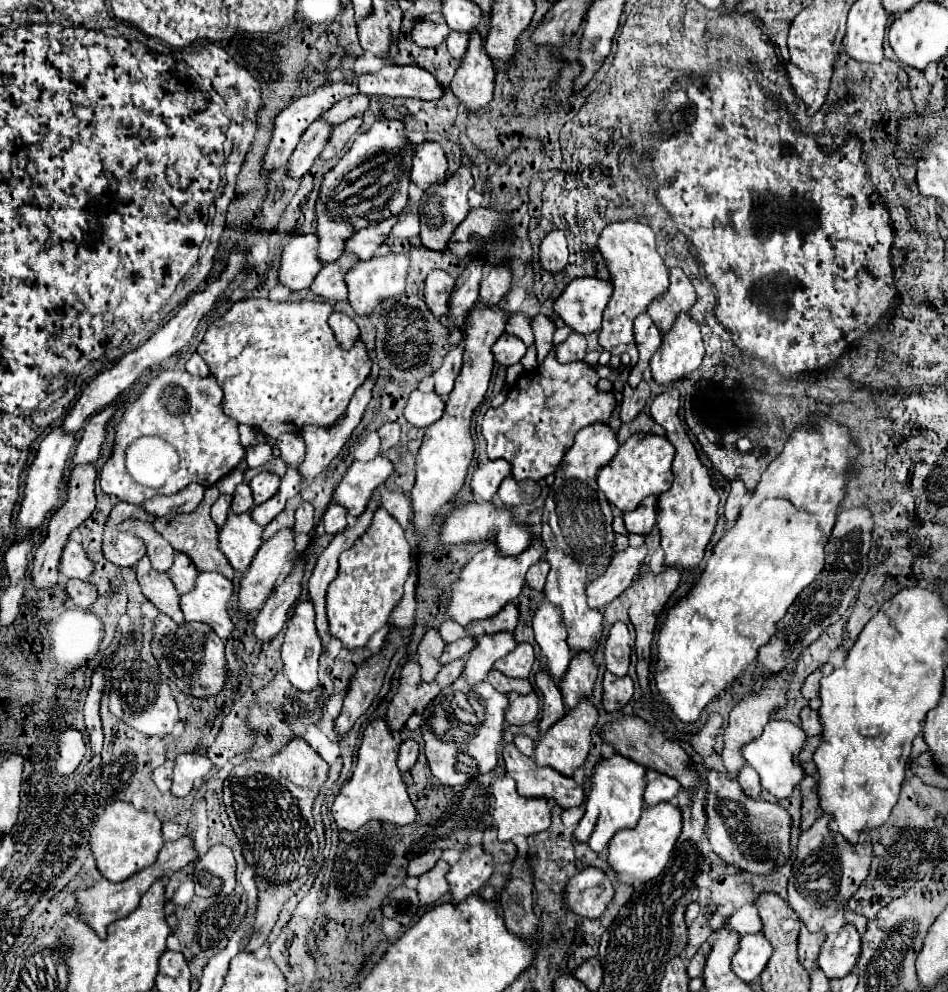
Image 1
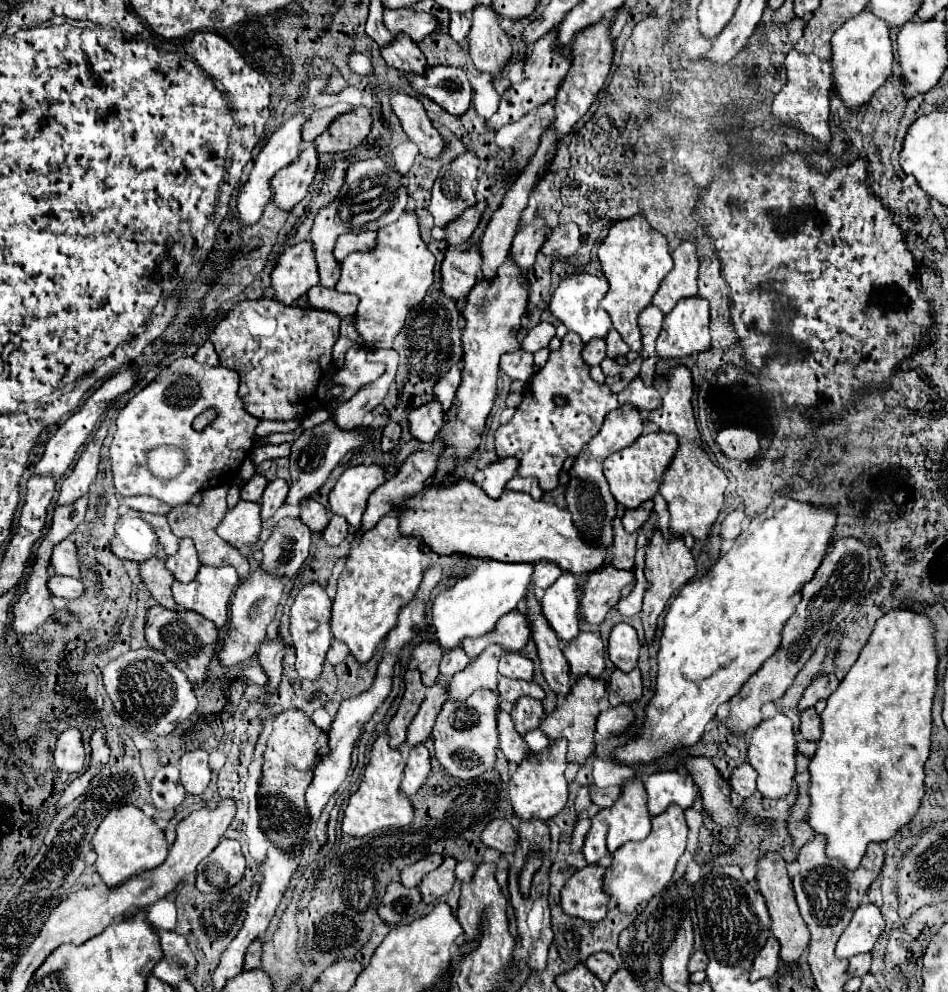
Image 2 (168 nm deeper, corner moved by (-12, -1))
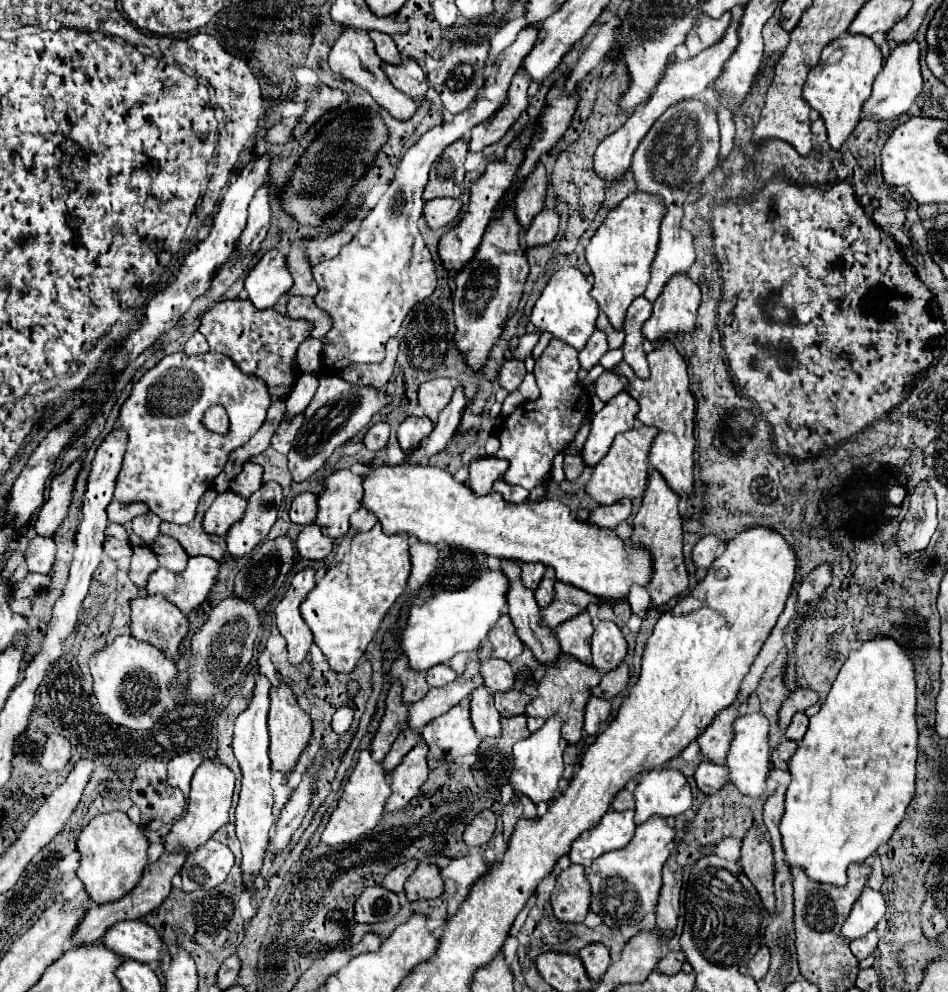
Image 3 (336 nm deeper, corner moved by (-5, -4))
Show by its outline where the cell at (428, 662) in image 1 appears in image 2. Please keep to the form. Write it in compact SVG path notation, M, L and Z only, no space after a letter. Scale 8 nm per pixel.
M423 641L413 649L411 657L413 661L417 661L417 669L421 671L423 685L425 687L435 685L439 675L439 661L443 657L443 651L439 649L439 645L435 645L433 641Z

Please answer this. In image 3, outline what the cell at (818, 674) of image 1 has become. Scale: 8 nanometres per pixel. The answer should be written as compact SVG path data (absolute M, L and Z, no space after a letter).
M798 688L796 692L792 692L780 708L780 714L778 714L780 716L780 728L786 730L796 712L802 712L816 702L818 702L818 692L812 692L810 688Z

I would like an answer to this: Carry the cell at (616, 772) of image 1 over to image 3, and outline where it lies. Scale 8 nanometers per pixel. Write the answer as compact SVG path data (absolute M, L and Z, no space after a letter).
M624 810L624 812L606 814L600 820L600 824L594 828L594 834L598 836L604 852L610 852L624 848L632 840L634 830L636 830L634 810Z

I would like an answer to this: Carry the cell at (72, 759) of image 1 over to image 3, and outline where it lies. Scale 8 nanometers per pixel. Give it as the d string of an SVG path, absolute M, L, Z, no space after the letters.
M50 734L40 758L40 764L54 772L54 770L62 770L70 760L70 742L60 736L60 734Z

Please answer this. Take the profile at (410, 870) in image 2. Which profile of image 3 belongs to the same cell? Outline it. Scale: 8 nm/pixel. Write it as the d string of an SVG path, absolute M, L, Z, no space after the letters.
M408 860L408 862L396 866L392 872L386 874L386 878L382 880L382 886L388 888L388 890L392 890L392 892L396 892L396 894L400 894L404 890L404 882L416 870L416 866L418 866L416 860Z

